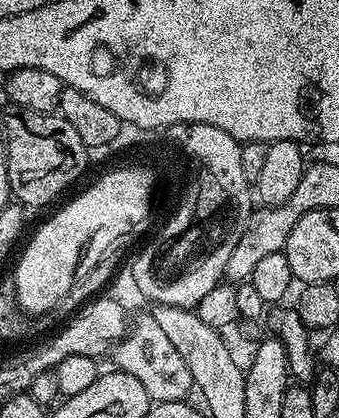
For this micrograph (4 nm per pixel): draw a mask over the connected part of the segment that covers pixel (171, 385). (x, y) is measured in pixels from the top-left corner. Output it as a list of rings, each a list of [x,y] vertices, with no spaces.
[[[144,313],[132,325],[132,332],[127,334],[112,351],[115,365],[121,372],[134,375],[146,387],[149,400],[153,402],[176,402],[185,400],[193,390],[192,376],[188,366],[182,360],[164,334],[162,327],[150,313]]]

